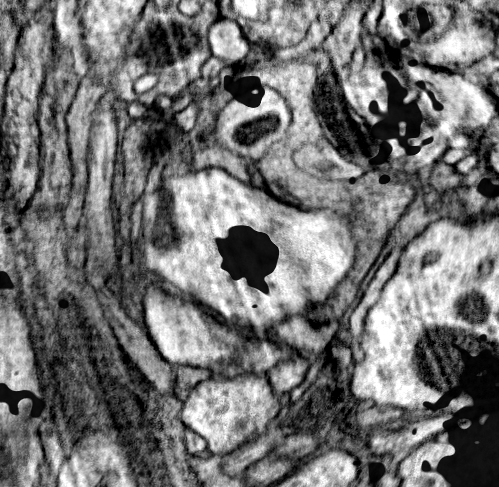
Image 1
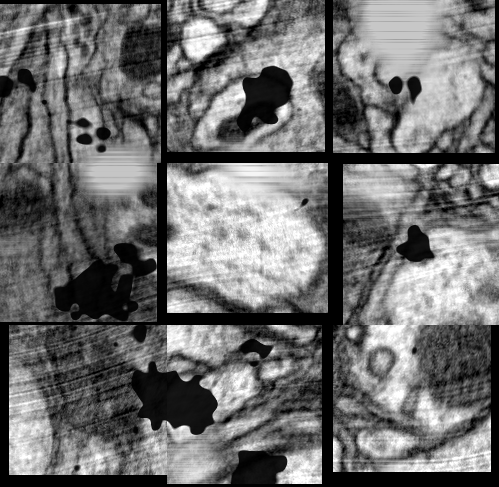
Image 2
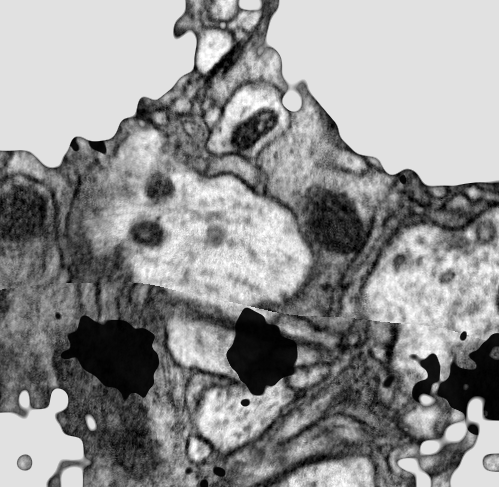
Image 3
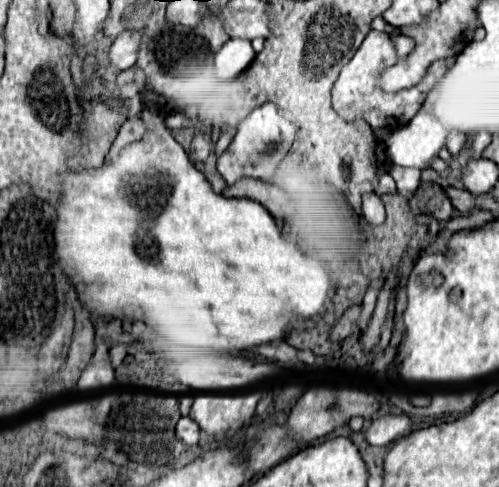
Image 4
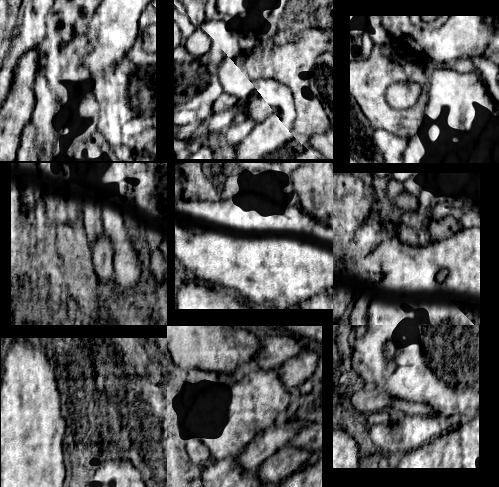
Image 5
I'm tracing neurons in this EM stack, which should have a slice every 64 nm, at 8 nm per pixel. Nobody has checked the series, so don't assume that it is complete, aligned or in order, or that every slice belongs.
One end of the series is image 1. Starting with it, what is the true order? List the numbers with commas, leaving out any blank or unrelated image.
1, 5, 2, 3, 4

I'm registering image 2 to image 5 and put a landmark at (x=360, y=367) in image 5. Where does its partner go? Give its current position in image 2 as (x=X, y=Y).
(x=347, y=376)

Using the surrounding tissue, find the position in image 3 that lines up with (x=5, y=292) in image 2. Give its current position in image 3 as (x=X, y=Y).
(x=37, y=293)

